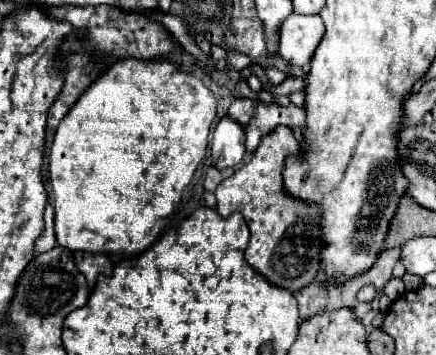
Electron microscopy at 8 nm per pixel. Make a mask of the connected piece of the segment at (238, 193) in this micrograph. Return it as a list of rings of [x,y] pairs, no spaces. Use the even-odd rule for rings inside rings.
[[[276,126],[272,134],[260,140],[258,150],[252,154],[250,162],[236,170],[230,178],[222,180],[216,188],[218,214],[230,216],[232,212],[242,212],[248,228],[250,242],[246,248],[248,264],[260,272],[270,284],[298,292],[312,284],[320,270],[320,212],[314,204],[304,204],[290,198],[282,186],[282,170],[286,156],[298,154],[300,144],[288,126]]]

